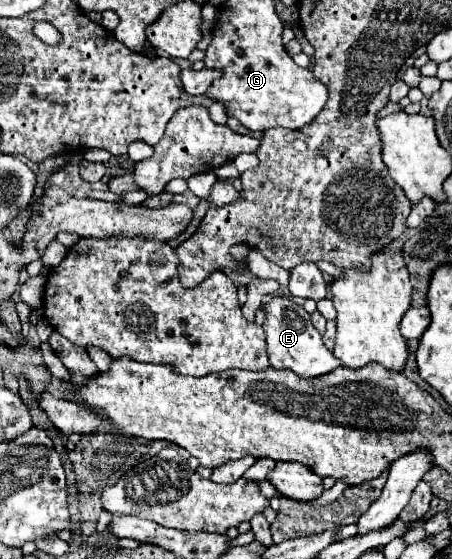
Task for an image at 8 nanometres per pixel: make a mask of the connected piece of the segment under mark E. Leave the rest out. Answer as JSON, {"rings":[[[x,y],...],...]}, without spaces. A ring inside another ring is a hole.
{"rings":[[[275,296],[273,302],[269,302],[263,310],[267,316],[263,324],[267,336],[267,352],[269,352],[269,362],[275,370],[291,370],[299,378],[317,378],[343,366],[343,362],[323,346],[321,334],[311,324],[311,316],[299,304]]]}

